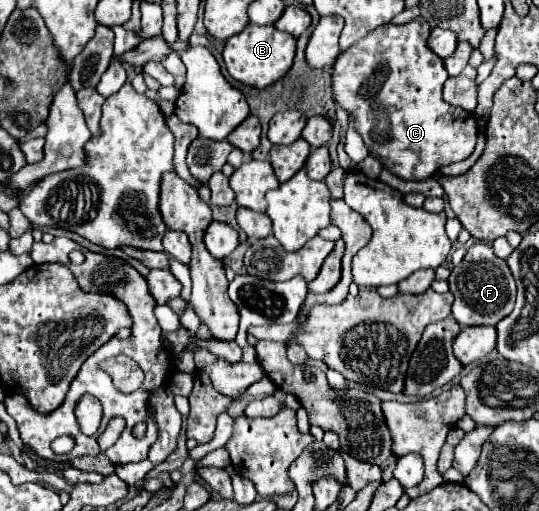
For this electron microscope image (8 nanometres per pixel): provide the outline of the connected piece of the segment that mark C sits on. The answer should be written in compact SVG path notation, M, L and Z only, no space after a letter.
M417 18L403 26L383 24L383 28L377 28L377 32L371 32L371 36L359 40L355 48L343 52L333 66L333 98L347 112L355 112L355 128L359 128L369 154L379 158L379 162L393 176L399 176L403 180L431 178L441 166L467 158L473 152L477 140L475 116L443 100L441 92L449 76L443 68L443 60L439 60L439 56L435 56L427 48L427 36L429 24L425 22L425 18Z

